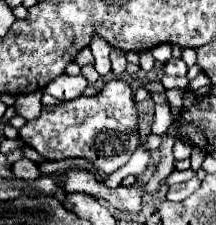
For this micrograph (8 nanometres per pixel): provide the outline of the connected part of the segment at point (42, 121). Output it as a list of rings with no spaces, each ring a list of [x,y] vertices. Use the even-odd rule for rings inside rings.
[[[113,78],[91,98],[79,96],[59,106],[45,106],[43,114],[21,128],[21,138],[47,160],[87,158],[97,170],[111,174],[119,170],[139,146],[137,108],[125,80]]]

